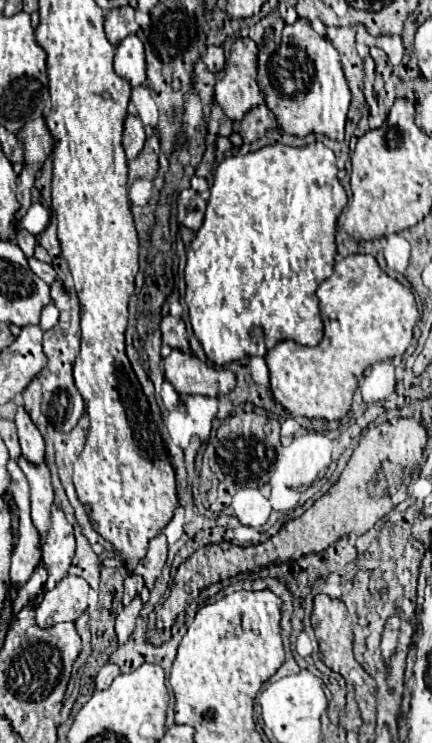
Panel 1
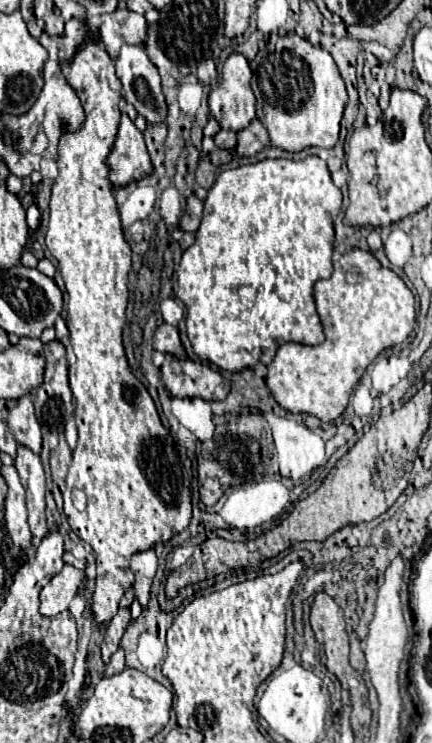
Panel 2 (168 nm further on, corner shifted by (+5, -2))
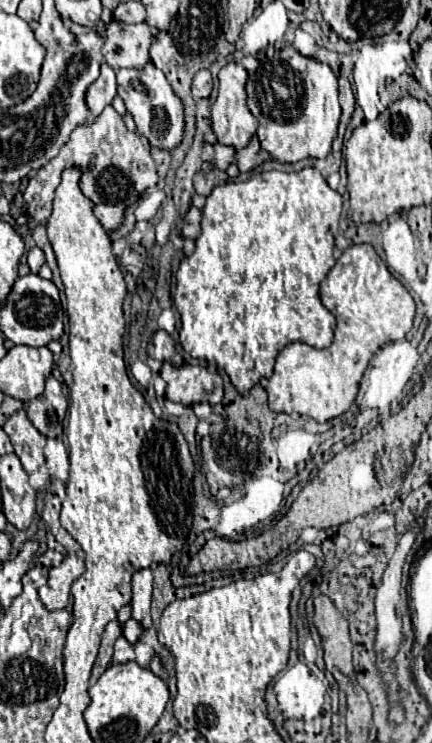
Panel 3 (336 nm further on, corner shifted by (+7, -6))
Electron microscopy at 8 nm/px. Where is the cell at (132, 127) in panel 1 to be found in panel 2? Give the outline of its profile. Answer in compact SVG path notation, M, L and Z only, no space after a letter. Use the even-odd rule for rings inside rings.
M127 114L121 116L117 140L107 162L111 168L111 182L115 188L131 180L139 180L151 170L151 160L143 142L143 134L129 120Z

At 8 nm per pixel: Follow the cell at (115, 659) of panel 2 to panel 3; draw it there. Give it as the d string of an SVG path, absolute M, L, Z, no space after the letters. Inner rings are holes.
M119 636L119 638L117 638L117 642L115 642L113 662L115 662L115 664L121 664L121 662L125 662L125 660L133 660L133 658L135 658L133 644L129 644L125 636Z

